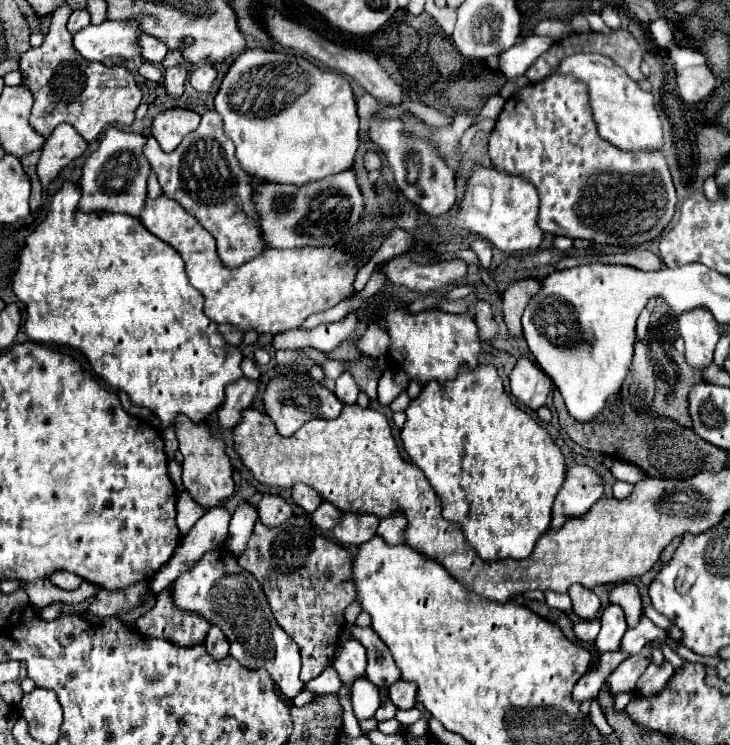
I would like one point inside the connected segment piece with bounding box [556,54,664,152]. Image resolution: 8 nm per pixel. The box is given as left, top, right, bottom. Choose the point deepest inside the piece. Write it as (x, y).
(626, 116)

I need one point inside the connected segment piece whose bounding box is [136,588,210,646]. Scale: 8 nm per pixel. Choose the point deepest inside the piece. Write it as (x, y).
(163, 619)

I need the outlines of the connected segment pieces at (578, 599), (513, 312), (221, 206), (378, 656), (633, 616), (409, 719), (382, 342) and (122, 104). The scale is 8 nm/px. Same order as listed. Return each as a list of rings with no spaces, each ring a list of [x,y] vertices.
[[[574,584],[574,586],[570,586],[568,596],[572,598],[572,610],[576,616],[580,616],[584,620],[596,618],[598,610],[600,610],[600,600],[592,590],[584,588],[582,584]]]
[[[528,278],[528,280],[514,282],[512,286],[508,286],[508,292],[504,292],[504,296],[502,296],[502,302],[504,302],[502,312],[504,312],[504,320],[508,324],[508,330],[510,330],[512,338],[522,336],[520,318],[522,318],[522,312],[524,312],[528,300],[538,292],[538,288],[540,288],[540,280]]]
[[[206,110],[200,126],[174,152],[166,154],[154,138],[148,138],[146,158],[158,174],[164,194],[182,204],[216,238],[224,266],[240,268],[268,248],[262,240],[260,218],[252,200],[252,176],[236,160],[234,142],[224,134],[222,116],[216,110]]]
[[[348,624],[348,632],[354,640],[358,640],[366,652],[368,652],[368,668],[366,676],[382,690],[392,686],[394,682],[400,680],[400,668],[396,666],[394,658],[390,656],[390,650],[386,644],[380,640],[380,636],[372,630],[372,626],[356,626]]]
[[[620,584],[616,588],[610,590],[610,604],[618,604],[624,610],[628,628],[634,628],[640,620],[640,612],[642,612],[642,602],[640,602],[640,594],[638,588],[634,584]]]
[[[417,708],[410,710],[398,710],[395,718],[402,724],[411,726],[419,719],[424,719],[426,722],[431,718],[431,714],[428,711],[421,712]]]
[[[372,322],[372,324],[366,328],[366,332],[360,336],[360,340],[356,342],[356,348],[358,348],[362,354],[366,354],[366,356],[380,358],[380,356],[386,354],[388,344],[390,344],[390,340],[388,340],[386,330],[384,330],[382,326],[378,326],[378,324]]]
[[[62,6],[52,14],[52,22],[50,22],[50,30],[48,36],[44,38],[44,44],[40,48],[30,48],[28,52],[24,52],[20,56],[20,72],[24,74],[24,82],[22,86],[28,88],[34,96],[34,106],[32,106],[32,114],[30,114],[30,126],[34,130],[38,130],[42,136],[50,136],[52,130],[60,124],[60,122],[68,122],[70,126],[74,126],[78,130],[78,134],[92,142],[98,138],[98,134],[108,126],[108,124],[124,124],[130,126],[134,122],[134,112],[140,104],[142,92],[134,82],[134,76],[130,74],[130,70],[122,64],[116,64],[112,68],[106,68],[104,64],[90,64],[88,60],[82,60],[82,56],[78,56],[78,52],[74,52],[72,44],[70,44],[70,32],[66,30],[66,22],[70,16],[72,8],[70,6]]]

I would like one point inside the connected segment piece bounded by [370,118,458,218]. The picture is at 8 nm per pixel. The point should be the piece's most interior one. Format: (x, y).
(423, 178)

